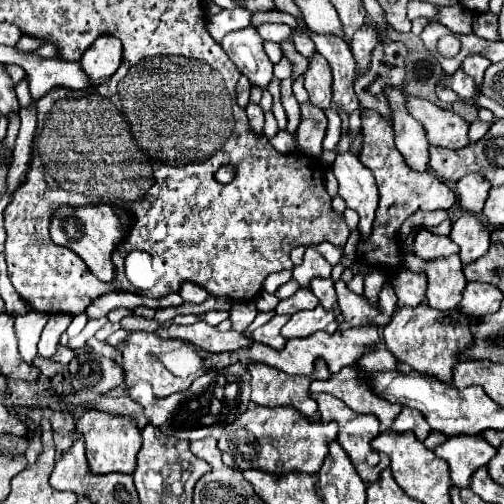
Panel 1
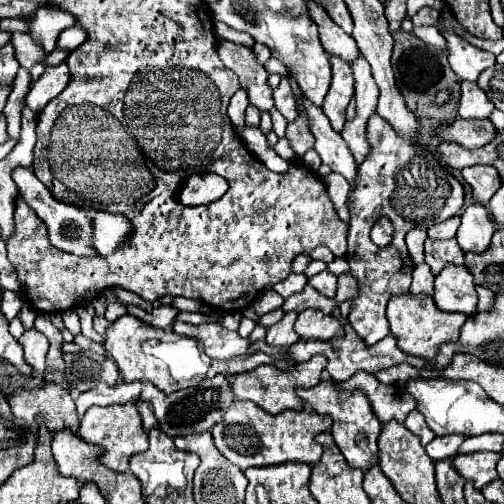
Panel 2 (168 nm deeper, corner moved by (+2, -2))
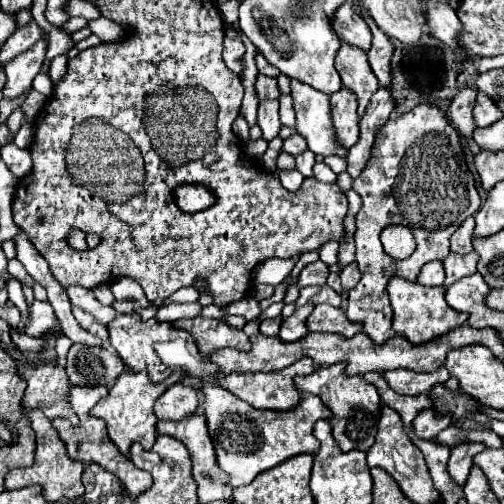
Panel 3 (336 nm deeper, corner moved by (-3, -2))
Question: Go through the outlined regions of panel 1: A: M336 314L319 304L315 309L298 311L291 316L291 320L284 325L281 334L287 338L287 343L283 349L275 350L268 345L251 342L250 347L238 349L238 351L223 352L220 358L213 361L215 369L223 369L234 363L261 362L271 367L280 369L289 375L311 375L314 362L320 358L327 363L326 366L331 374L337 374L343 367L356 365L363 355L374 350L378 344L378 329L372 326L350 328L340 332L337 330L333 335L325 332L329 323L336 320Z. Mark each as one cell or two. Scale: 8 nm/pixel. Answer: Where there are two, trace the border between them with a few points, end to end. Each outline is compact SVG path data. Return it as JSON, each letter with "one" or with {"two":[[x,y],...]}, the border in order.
{"A":{"two":[[324,331],[319,330],[308,336],[293,337],[287,340]]}}

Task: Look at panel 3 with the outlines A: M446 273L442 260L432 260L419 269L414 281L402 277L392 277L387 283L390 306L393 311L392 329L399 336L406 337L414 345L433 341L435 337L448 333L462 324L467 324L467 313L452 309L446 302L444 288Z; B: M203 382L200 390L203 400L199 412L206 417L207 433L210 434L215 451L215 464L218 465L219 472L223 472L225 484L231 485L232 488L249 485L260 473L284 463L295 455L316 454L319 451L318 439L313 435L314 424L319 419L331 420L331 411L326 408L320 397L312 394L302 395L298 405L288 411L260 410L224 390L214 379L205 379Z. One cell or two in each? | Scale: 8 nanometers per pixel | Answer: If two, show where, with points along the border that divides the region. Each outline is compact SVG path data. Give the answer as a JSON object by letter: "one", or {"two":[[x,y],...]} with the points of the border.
{"A":{"two":[[414,280],[424,285],[443,286]]},"B":"one"}

